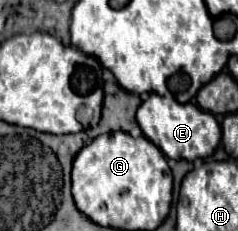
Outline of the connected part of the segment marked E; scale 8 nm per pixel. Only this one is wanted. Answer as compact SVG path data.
M150 94L138 108L136 120L142 128L142 134L154 142L166 158L172 160L196 160L210 156L216 146L220 144L222 132L216 118L204 110L200 110L194 104L178 104L172 94L161 96Z

